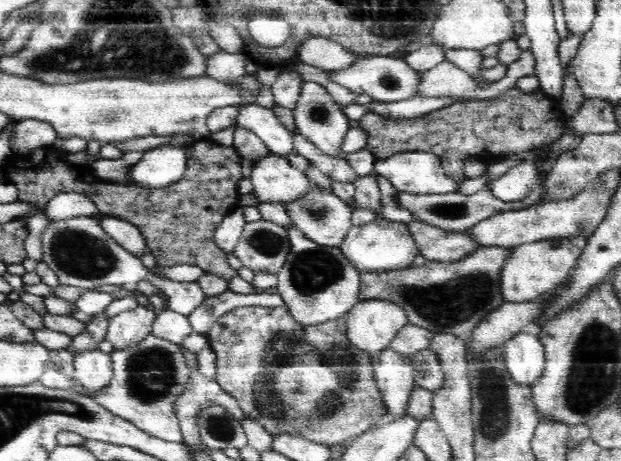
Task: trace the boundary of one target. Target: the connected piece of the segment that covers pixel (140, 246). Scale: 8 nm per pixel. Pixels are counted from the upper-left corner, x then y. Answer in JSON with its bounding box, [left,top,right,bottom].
[92,214,149,258]

